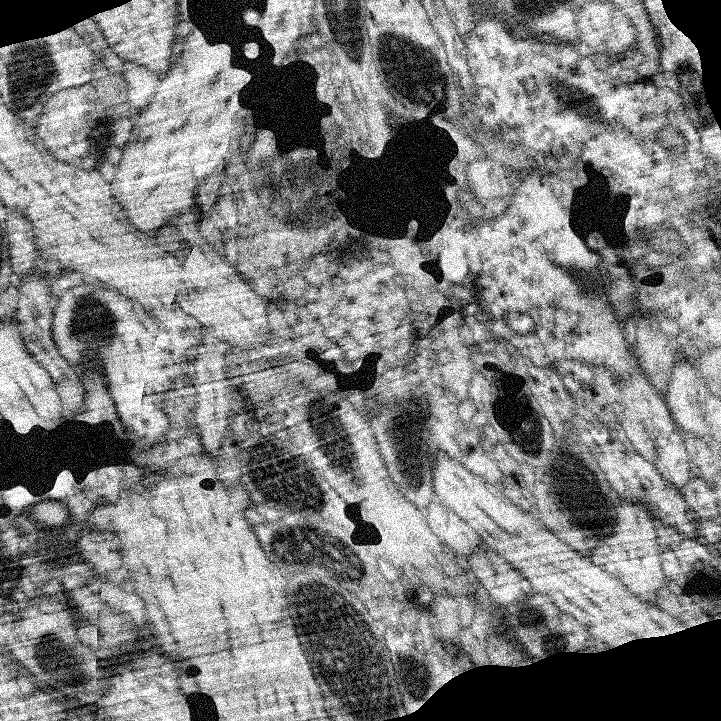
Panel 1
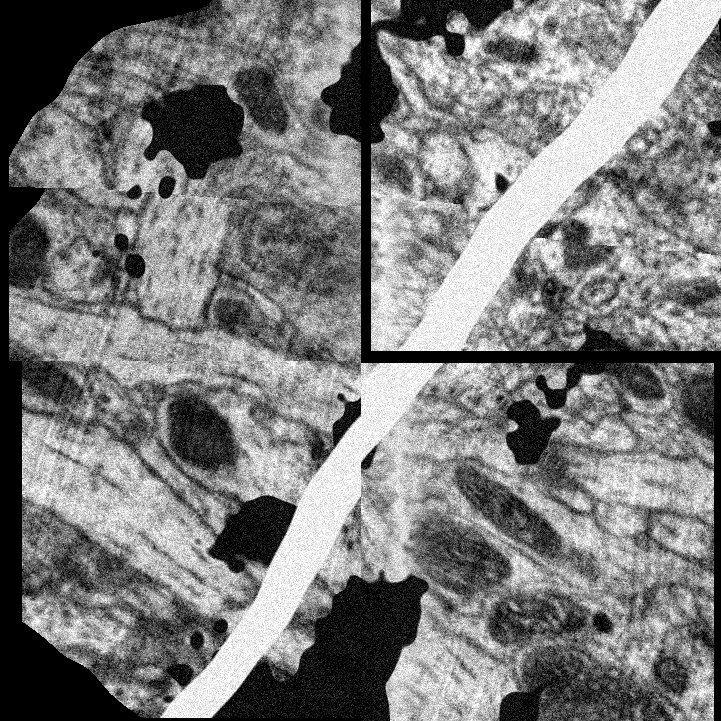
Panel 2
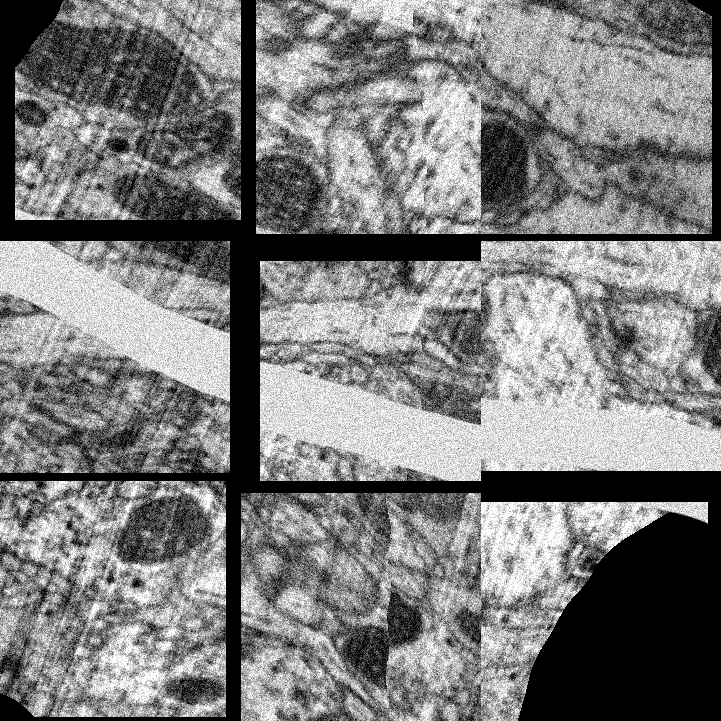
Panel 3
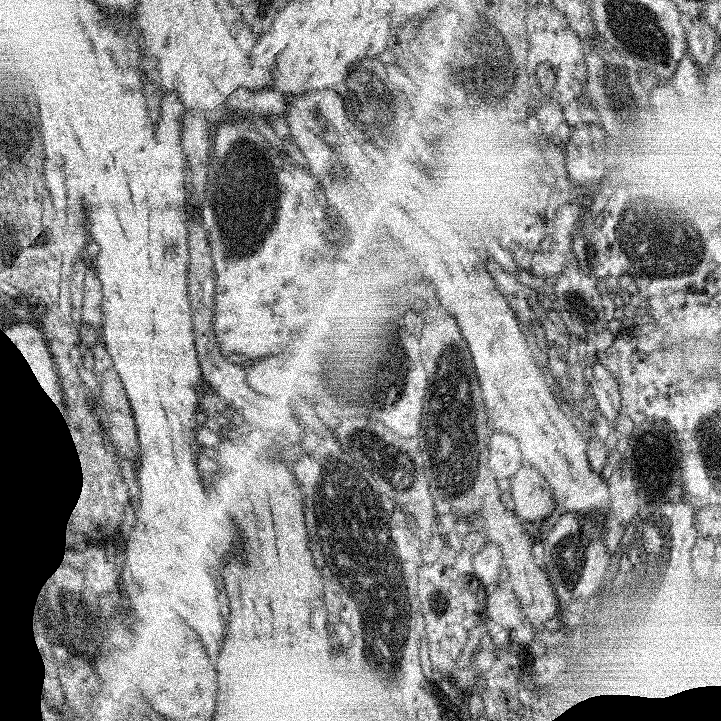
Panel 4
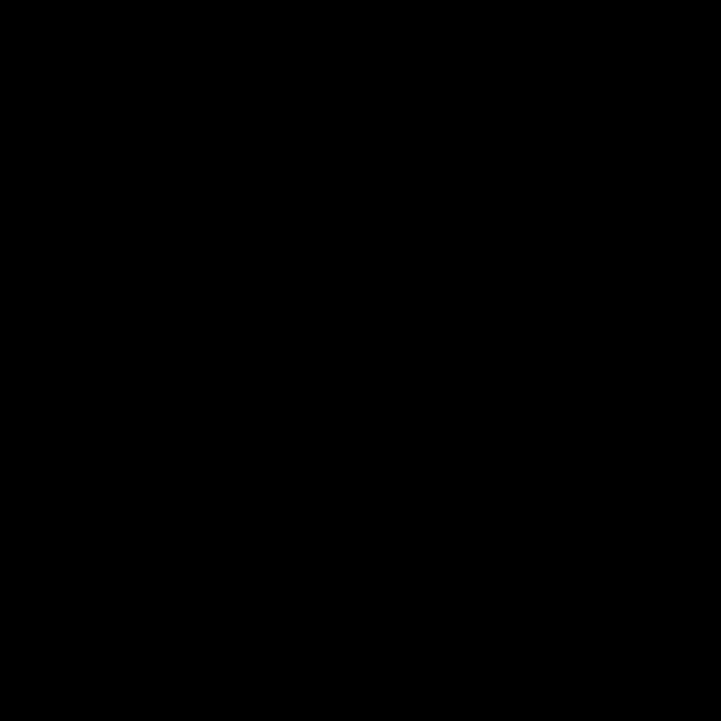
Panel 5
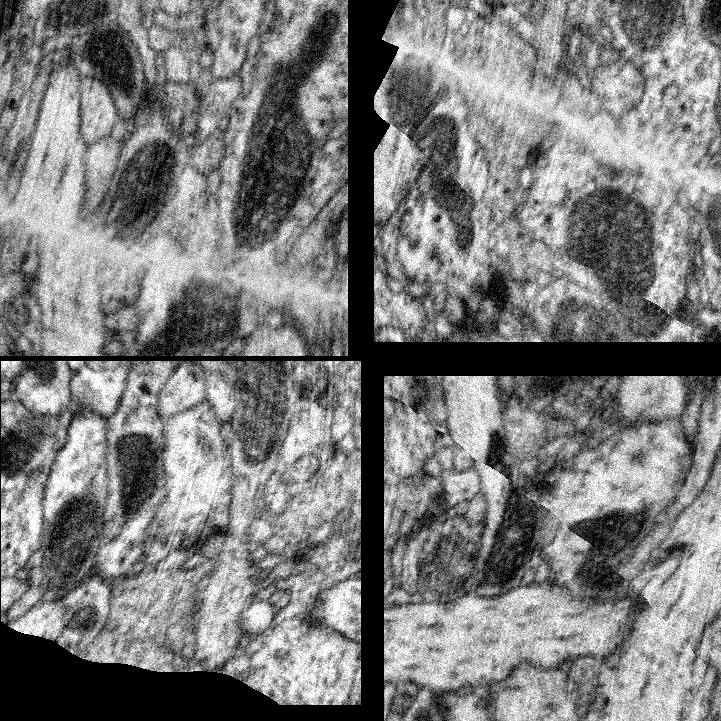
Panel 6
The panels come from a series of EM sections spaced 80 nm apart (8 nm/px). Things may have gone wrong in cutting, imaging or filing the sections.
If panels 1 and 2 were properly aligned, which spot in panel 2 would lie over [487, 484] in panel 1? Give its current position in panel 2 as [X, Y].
[637, 455]

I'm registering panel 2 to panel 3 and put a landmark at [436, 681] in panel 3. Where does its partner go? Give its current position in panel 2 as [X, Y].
[320, 58]

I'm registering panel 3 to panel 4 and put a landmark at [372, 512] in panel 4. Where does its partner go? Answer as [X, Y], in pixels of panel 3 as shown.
[146, 104]

